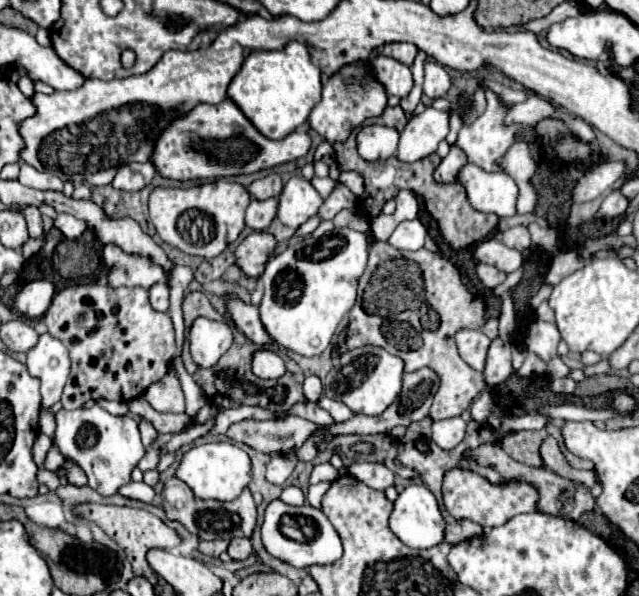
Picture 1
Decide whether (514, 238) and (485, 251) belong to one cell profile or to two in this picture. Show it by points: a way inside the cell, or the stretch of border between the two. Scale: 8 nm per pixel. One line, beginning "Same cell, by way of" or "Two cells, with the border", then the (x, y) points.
Two cells, with the border (499, 236), (501, 241), (504, 242), (504, 244), (508, 248), (515, 248), (516, 250), (523, 251)

